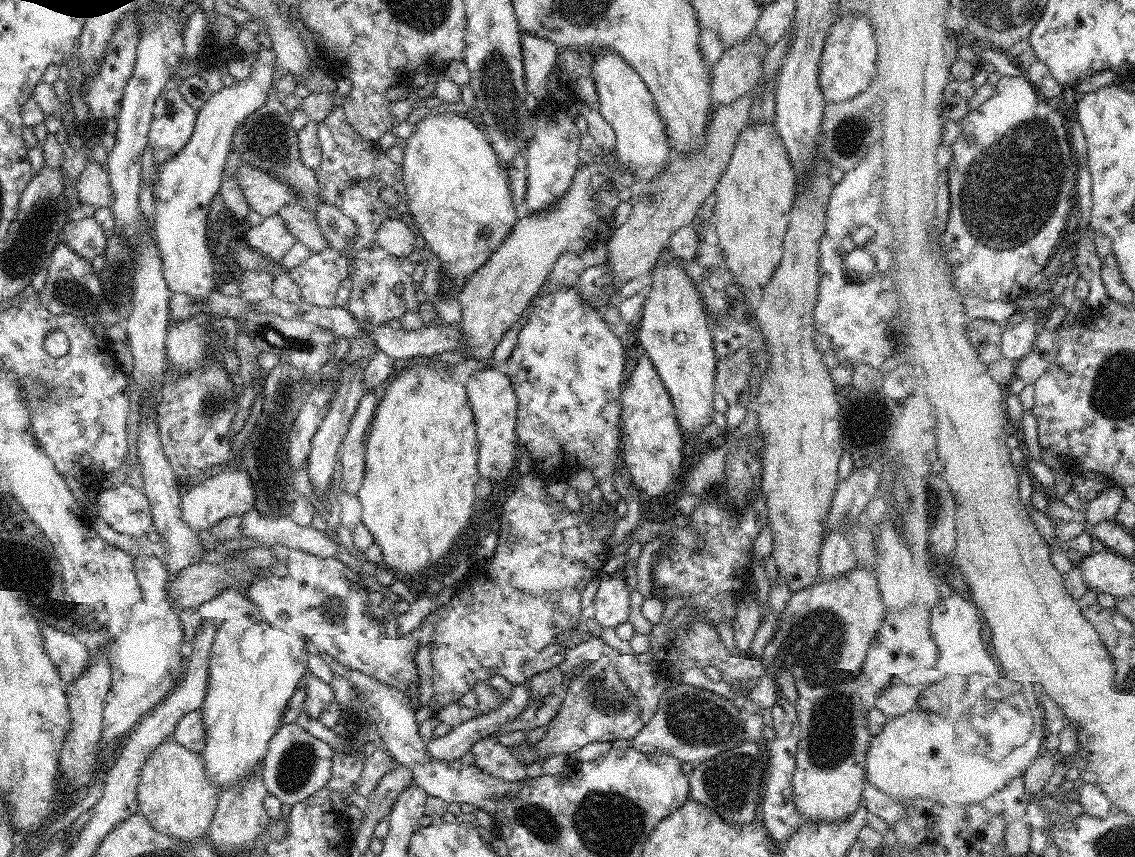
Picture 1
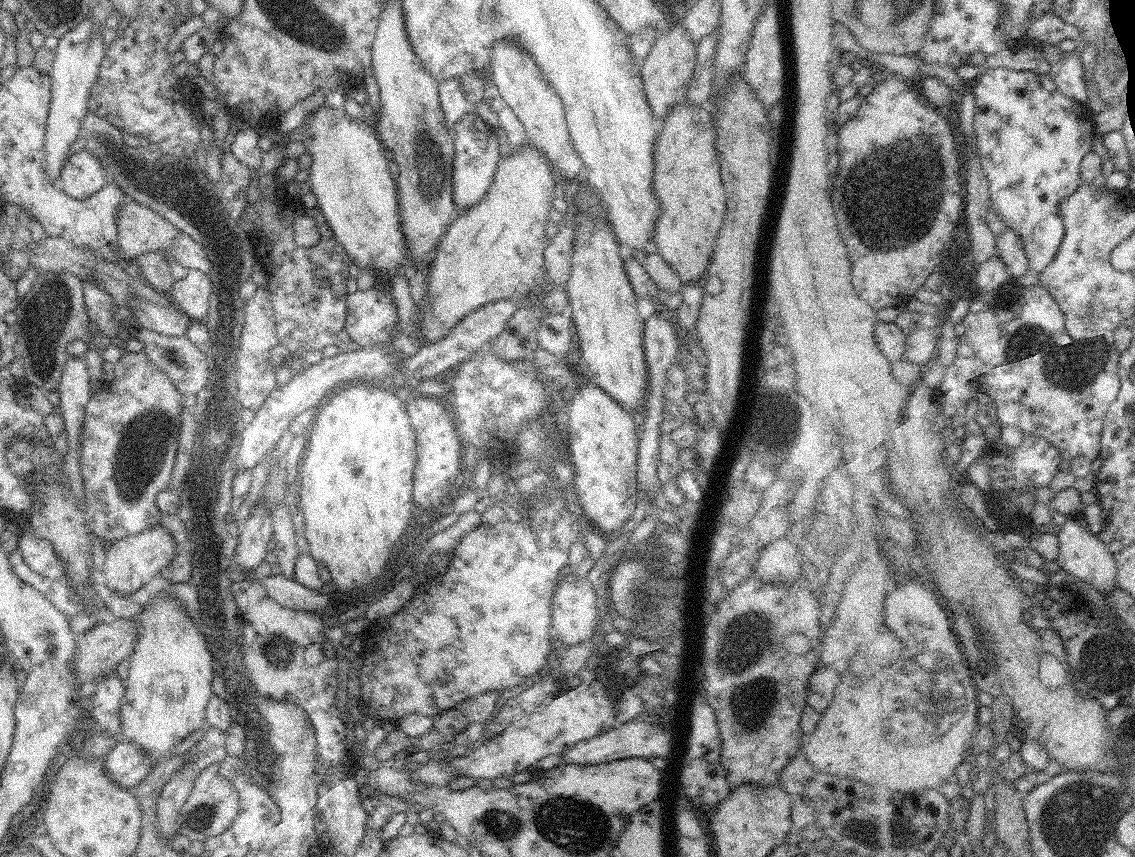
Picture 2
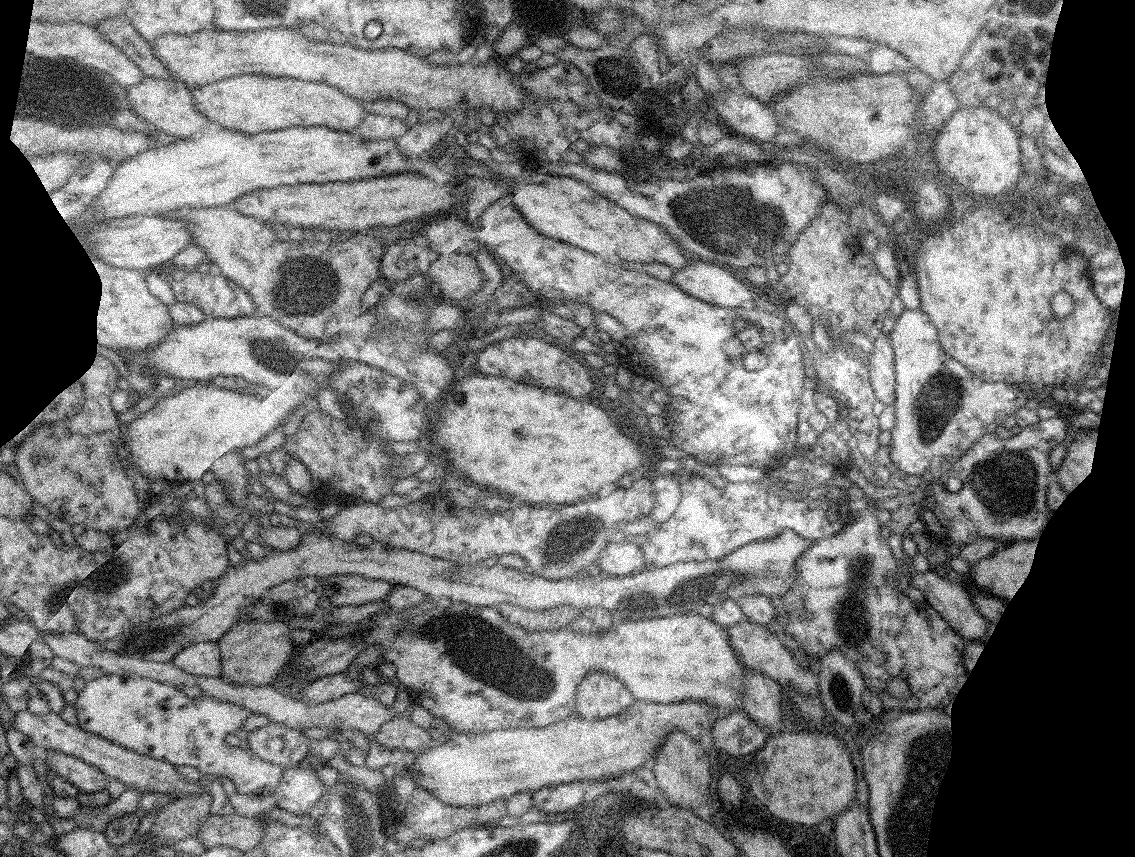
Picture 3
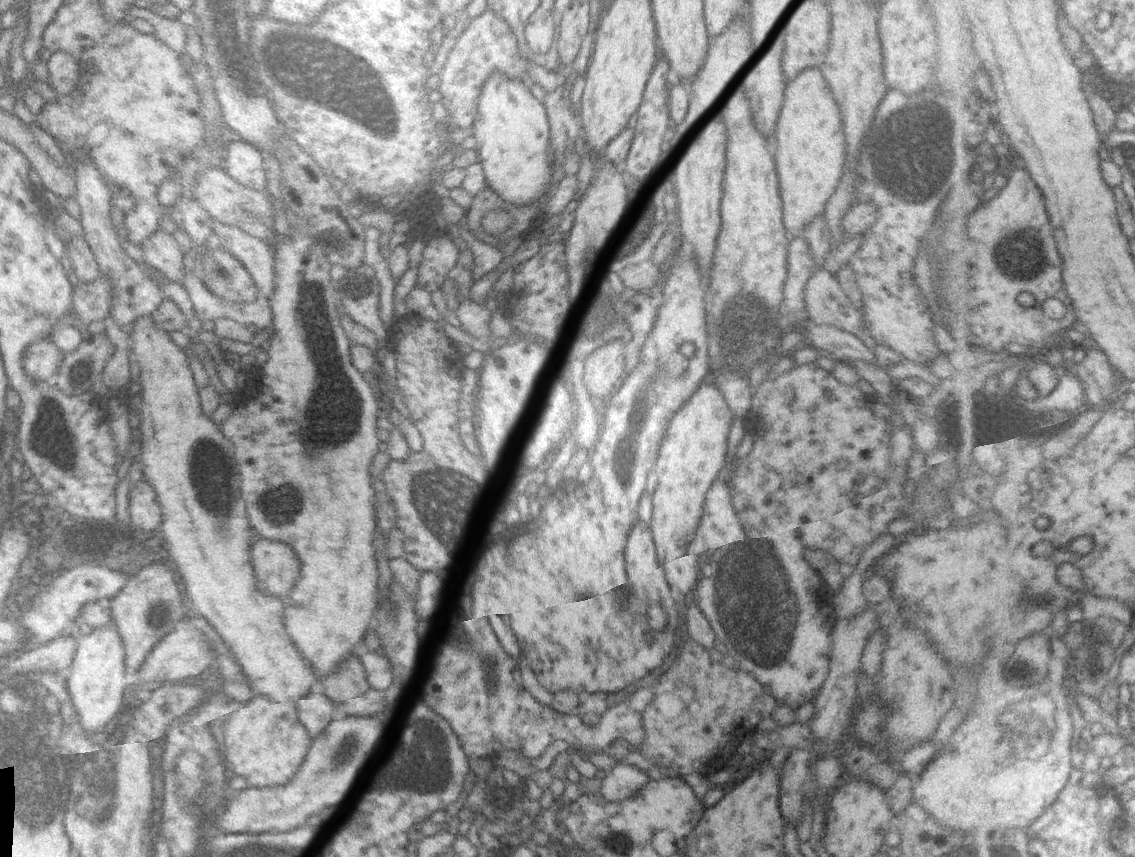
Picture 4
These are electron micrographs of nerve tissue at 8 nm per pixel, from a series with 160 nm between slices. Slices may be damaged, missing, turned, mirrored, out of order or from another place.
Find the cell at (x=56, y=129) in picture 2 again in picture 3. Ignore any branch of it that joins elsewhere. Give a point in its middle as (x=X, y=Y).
(x=18, y=639)

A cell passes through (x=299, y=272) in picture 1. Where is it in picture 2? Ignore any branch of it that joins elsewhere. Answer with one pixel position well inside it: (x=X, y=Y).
(x=257, y=378)

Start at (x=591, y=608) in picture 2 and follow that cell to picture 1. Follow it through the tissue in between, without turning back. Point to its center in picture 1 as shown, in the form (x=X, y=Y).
(x=612, y=601)

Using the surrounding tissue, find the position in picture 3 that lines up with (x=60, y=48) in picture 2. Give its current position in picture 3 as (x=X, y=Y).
(x=63, y=655)

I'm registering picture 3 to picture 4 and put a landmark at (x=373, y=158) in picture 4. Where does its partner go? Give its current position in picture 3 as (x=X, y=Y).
(x=188, y=557)

